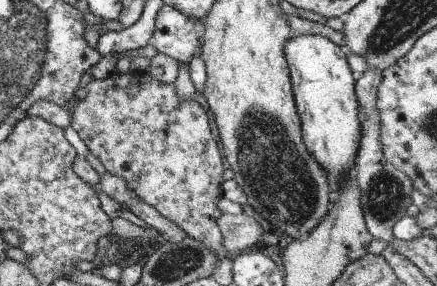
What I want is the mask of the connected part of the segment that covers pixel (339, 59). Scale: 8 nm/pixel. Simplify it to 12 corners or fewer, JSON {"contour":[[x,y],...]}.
{"contour":[[295,35],[284,55],[309,155],[335,188],[362,139],[348,54]]}

